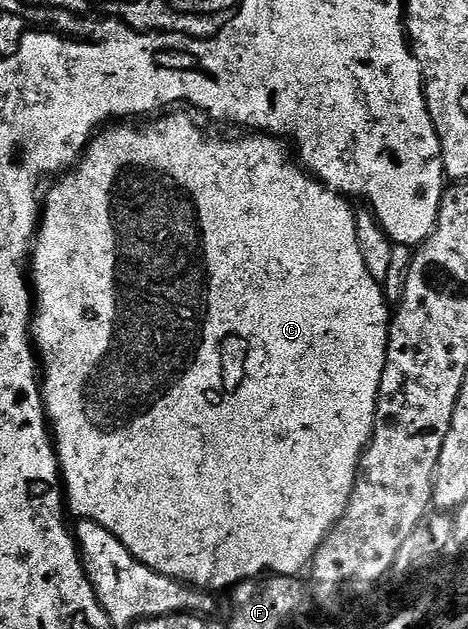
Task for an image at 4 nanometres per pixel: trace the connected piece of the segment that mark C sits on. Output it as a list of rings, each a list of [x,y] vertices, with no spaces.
[[[175,110],[170,114],[160,115],[156,119],[160,119],[156,124],[147,124],[144,128],[104,127],[101,134],[96,135],[88,143],[73,170],[60,175],[54,181],[56,184],[52,186],[48,196],[46,193],[45,203],[41,208],[41,219],[37,224],[37,235],[33,241],[29,261],[29,280],[33,285],[31,339],[41,361],[43,405],[55,441],[55,453],[59,455],[59,475],[65,489],[66,507],[72,513],[75,511],[76,517],[105,526],[105,530],[116,536],[127,547],[129,554],[133,554],[133,558],[137,558],[145,566],[192,586],[216,584],[219,588],[230,589],[236,584],[254,581],[254,576],[299,574],[306,564],[308,567],[314,561],[315,552],[323,544],[327,533],[343,517],[355,485],[355,476],[359,472],[359,459],[363,457],[363,449],[367,447],[371,431],[375,428],[375,404],[379,401],[381,374],[387,361],[389,301],[385,295],[384,285],[375,280],[373,274],[369,274],[369,270],[365,270],[365,258],[361,258],[361,246],[357,246],[355,214],[352,205],[347,205],[350,203],[341,198],[340,193],[331,191],[322,180],[300,167],[293,159],[288,145],[280,137],[270,134],[239,134],[243,136],[237,137],[236,140],[222,140],[219,136],[210,136],[209,133],[203,132],[202,126],[190,114],[192,115],[187,110]]]

